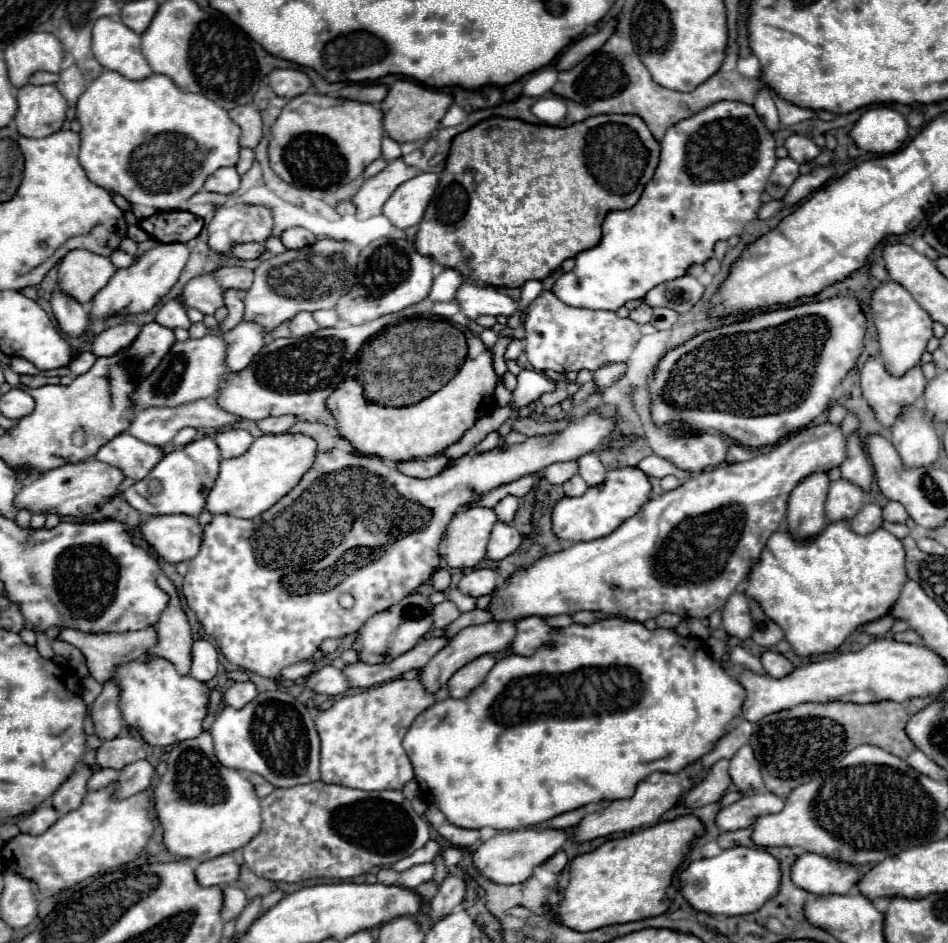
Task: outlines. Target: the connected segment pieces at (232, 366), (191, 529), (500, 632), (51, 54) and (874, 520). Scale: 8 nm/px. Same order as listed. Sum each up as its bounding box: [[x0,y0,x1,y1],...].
[[222,322,266,370],[140,514,202,564],[420,622,516,692],[4,32,64,86],[850,504,882,534]]

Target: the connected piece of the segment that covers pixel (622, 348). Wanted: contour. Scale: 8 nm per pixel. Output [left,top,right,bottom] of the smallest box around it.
[526,290,642,374]

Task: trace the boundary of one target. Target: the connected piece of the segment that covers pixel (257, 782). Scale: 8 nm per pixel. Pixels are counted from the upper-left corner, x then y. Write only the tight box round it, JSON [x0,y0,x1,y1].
[242,772,276,798]

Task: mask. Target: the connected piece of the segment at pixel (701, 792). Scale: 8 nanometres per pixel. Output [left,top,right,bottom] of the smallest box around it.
[682,760,732,808]

